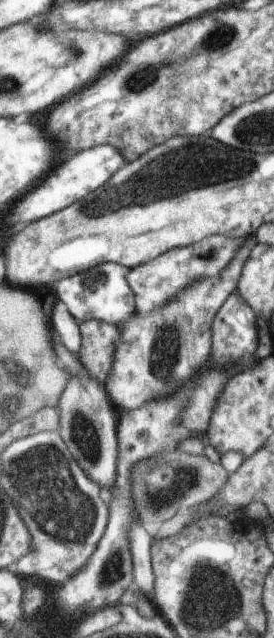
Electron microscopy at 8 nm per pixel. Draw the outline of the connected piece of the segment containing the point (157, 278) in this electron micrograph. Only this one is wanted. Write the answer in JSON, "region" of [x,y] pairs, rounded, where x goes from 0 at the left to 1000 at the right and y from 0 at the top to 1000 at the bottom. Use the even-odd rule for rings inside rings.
{"region":[[[807,368],[745,373],[693,386],[606,392],[522,415],[493,415],[467,422],[464,440],[493,461],[493,486],[500,491],[551,491],[599,483],[642,461],[668,458],[690,447],[715,445],[745,436],[799,433],[847,401],[891,384],[891,373],[847,375]]]}

